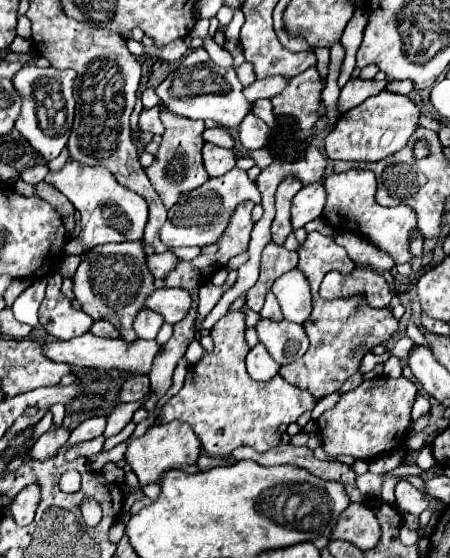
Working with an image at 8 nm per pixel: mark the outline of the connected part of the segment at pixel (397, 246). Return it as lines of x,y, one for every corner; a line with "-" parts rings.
347,170
341,174
329,174
325,178
327,190
327,204
323,210
323,218
329,222
331,228
353,232
361,238
369,238
373,246
387,252
395,266
411,262
415,256
411,254
411,240
413,232
417,230
417,214
409,210
409,206
379,206
375,200
375,174
371,170

